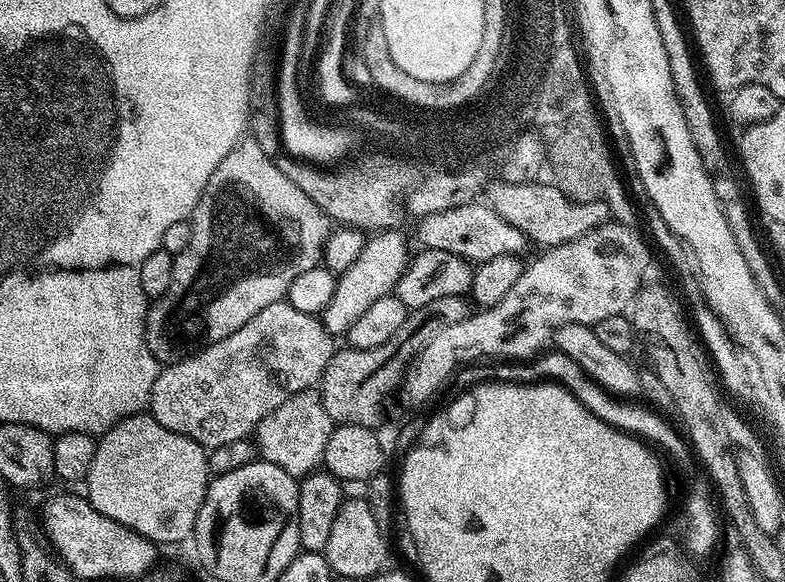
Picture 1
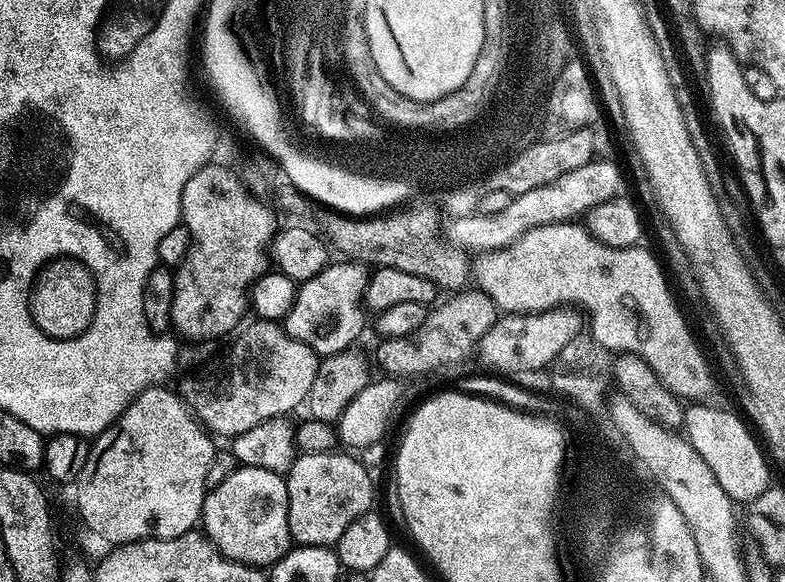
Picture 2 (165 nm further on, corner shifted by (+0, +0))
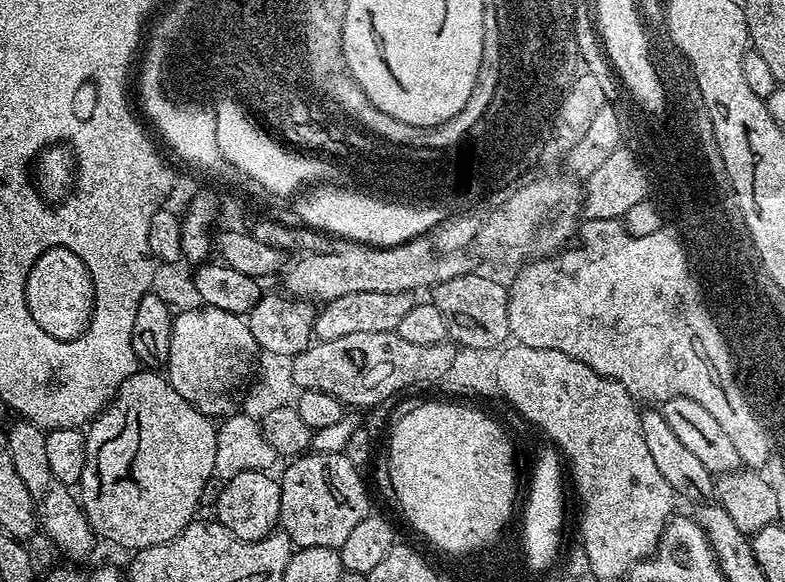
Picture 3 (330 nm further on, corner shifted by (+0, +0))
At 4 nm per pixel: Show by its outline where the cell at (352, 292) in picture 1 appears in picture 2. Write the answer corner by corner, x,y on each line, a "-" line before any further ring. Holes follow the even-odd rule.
337,261
329,263
314,278
299,285
294,306
284,319
287,333
305,342
321,357
347,351
363,330
366,317
364,291
368,285
369,269
359,261

